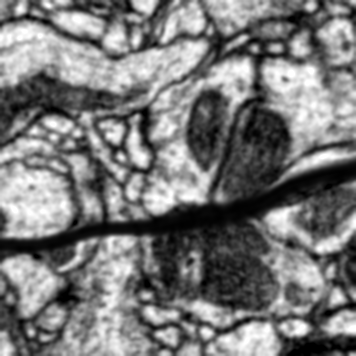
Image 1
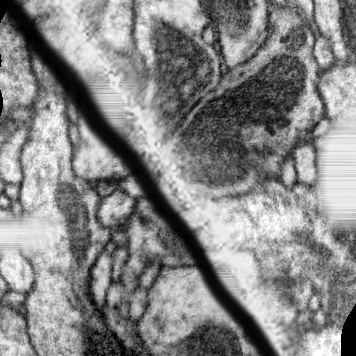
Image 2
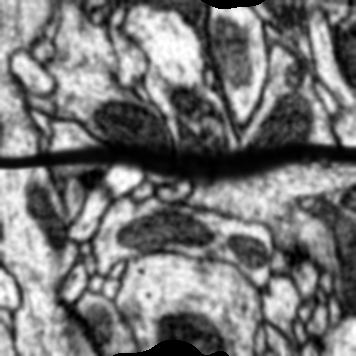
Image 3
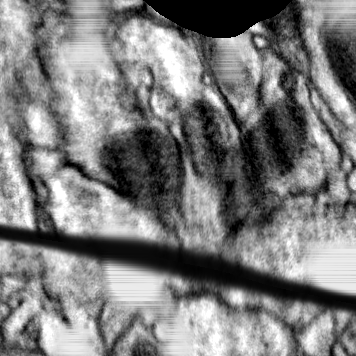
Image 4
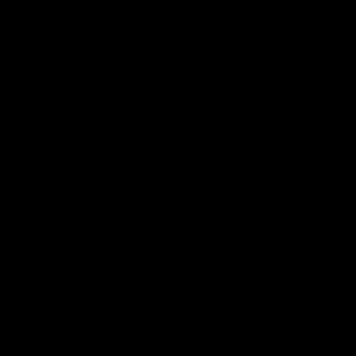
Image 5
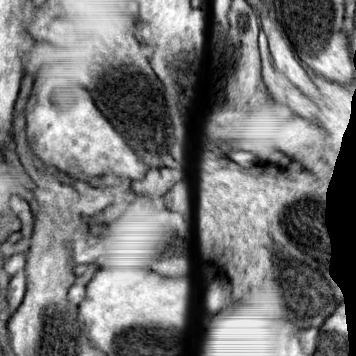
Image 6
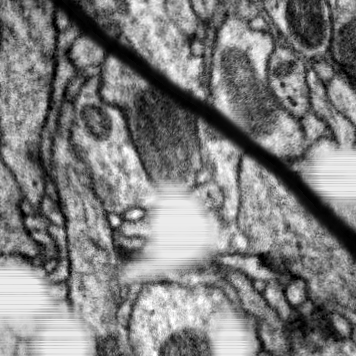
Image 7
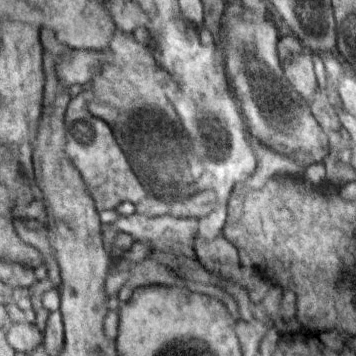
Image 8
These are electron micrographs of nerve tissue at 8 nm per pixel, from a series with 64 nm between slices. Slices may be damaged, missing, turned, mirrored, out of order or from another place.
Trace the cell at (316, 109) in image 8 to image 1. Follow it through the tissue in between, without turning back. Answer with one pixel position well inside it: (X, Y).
(153, 314)

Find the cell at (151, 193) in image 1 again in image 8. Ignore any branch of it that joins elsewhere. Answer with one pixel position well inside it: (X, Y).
(91, 145)

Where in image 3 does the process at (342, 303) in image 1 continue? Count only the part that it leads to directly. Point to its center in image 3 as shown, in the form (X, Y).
(304, 46)

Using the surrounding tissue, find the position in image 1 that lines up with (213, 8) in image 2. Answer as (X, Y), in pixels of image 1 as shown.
(318, 197)

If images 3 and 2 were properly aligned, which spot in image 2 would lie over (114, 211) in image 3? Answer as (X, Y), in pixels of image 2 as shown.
(143, 207)

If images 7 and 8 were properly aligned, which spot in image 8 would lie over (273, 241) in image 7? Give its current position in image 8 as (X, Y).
(263, 255)

